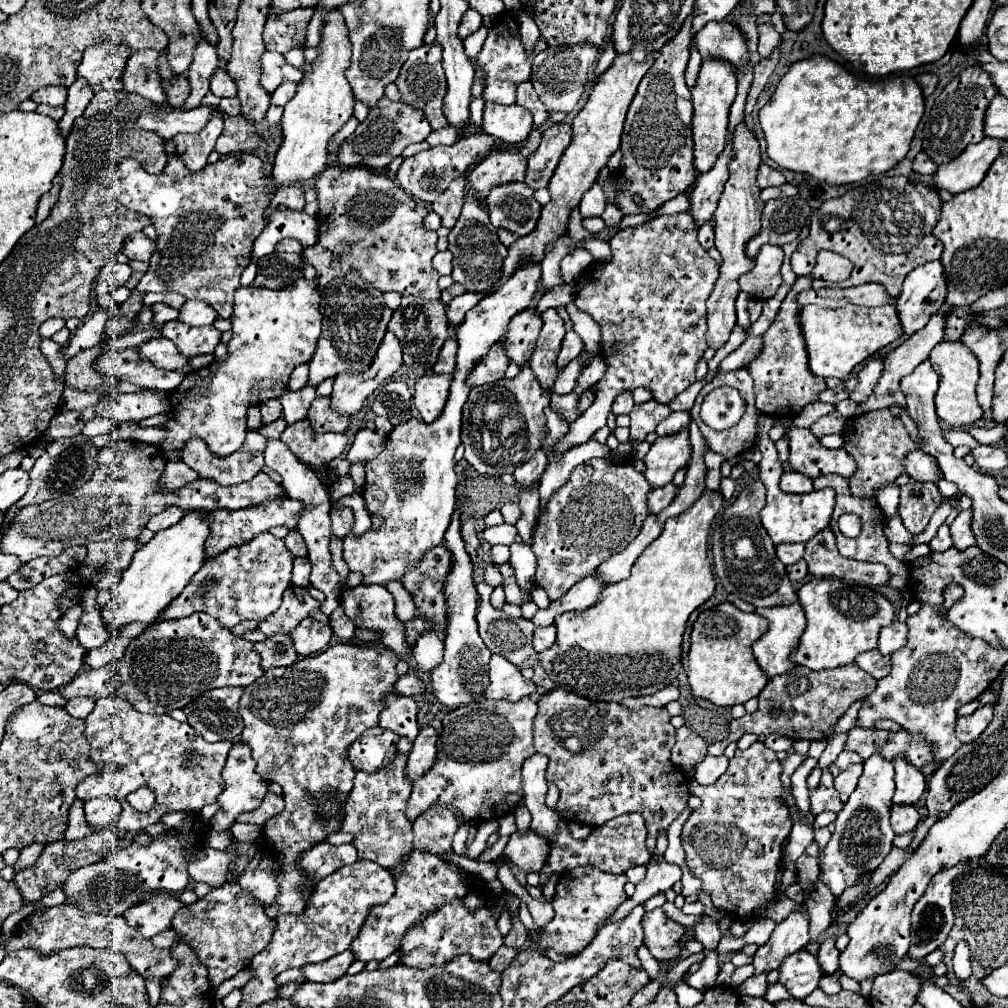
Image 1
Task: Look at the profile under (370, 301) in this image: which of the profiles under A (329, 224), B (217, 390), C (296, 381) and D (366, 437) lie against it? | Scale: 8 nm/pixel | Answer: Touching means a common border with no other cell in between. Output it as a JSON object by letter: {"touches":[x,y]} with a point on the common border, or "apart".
{"A":{"touches":[331,281]},"B":{"touches":[320,326]},"C":{"touches":[308,373]},"D":"apart"}

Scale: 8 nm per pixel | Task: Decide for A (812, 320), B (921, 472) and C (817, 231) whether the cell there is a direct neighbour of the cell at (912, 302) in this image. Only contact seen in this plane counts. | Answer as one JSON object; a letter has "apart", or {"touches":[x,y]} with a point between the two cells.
{"A":{"touches":[899,319]},"B":"apart","C":{"touches":[912,270]}}

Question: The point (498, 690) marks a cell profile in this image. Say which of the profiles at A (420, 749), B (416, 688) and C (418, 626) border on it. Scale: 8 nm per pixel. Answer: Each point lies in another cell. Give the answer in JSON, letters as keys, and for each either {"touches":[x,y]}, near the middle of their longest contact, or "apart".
{"A":"apart","B":"apart","C":"apart"}

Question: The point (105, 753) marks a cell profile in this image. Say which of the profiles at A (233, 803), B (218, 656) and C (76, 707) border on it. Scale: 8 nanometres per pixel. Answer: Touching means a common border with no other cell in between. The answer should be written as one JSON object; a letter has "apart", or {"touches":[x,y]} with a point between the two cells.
{"A":{"touches":[221,773]},"B":{"touches":[132,705]},"C":{"touches":[92,710]}}

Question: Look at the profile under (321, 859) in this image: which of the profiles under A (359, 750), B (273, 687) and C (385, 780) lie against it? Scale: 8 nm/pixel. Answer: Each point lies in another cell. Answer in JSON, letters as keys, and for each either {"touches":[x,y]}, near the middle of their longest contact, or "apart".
{"A":"apart","B":{"touches":[298,868]},"C":{"touches":[356,850]}}

